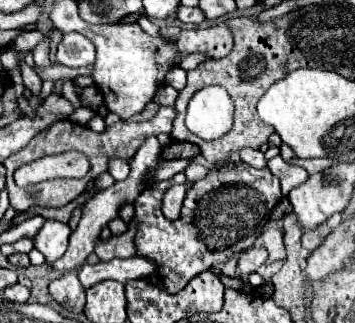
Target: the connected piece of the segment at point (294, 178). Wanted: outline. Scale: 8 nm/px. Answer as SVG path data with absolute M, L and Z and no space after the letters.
M281 155L273 157L273 159L267 163L267 167L271 169L271 173L273 173L275 177L279 177L283 195L287 195L287 193L293 191L295 187L303 185L303 183L307 181L307 177L309 177L309 175L305 173L305 169L301 169L301 167L293 167L293 165L285 163L285 161L281 159Z

